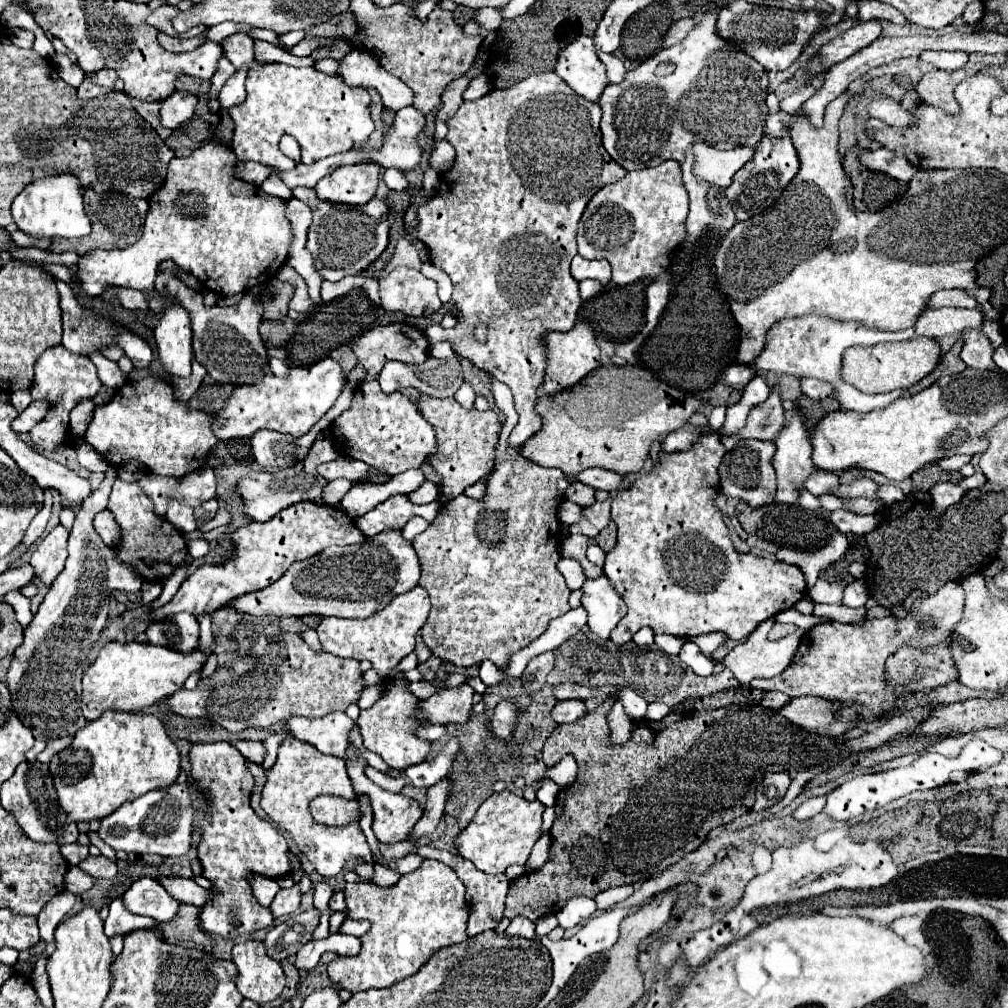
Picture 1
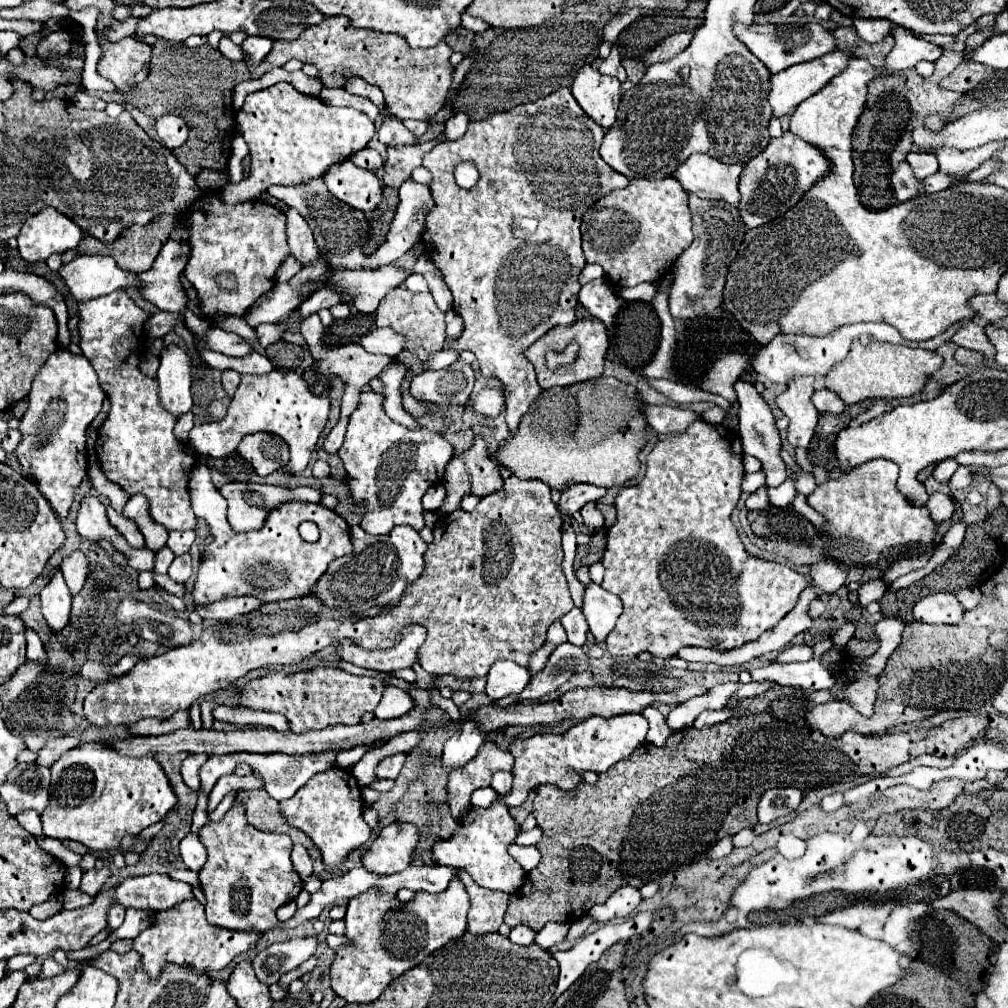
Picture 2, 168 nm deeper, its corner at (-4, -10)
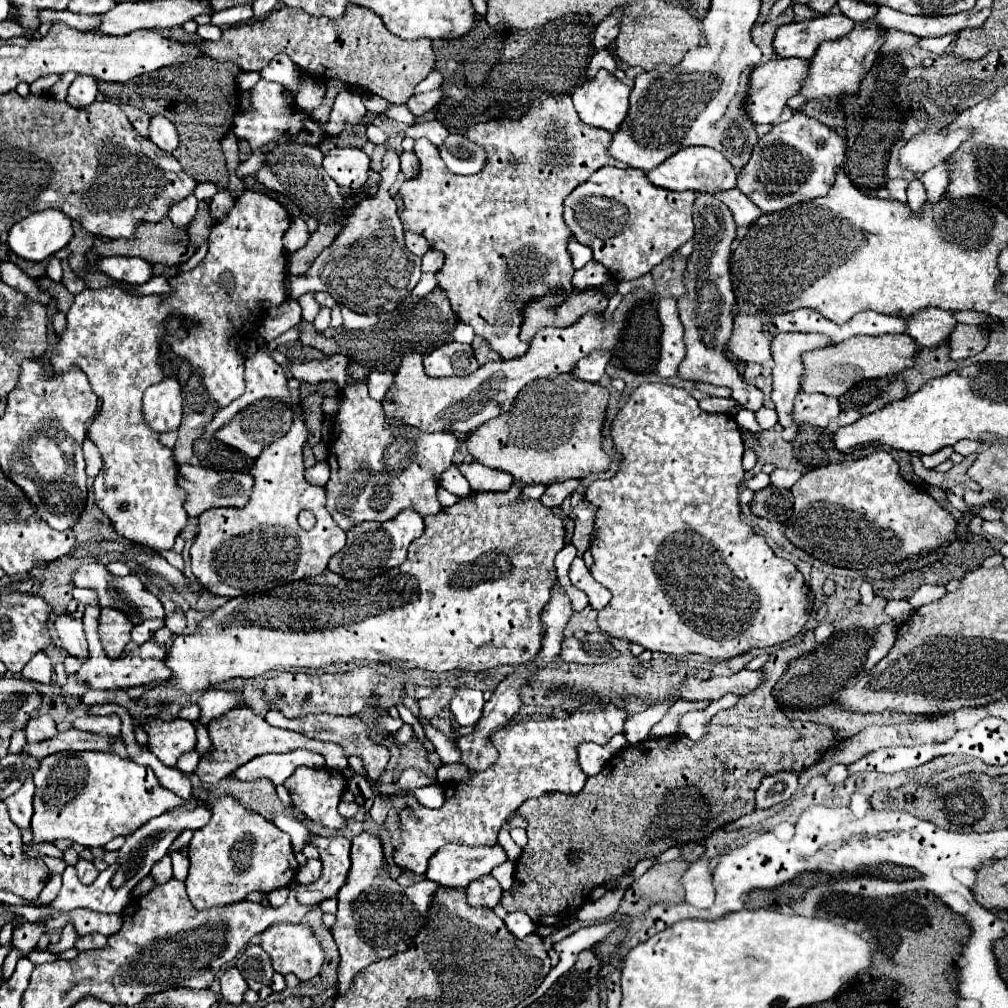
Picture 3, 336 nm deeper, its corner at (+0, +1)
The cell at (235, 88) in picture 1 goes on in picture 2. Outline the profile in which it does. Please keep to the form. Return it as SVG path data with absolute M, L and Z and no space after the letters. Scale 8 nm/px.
M247 37L241 47L243 47L245 57L247 57L245 63L251 67L257 67L267 57L267 53L271 51L273 41L267 37Z

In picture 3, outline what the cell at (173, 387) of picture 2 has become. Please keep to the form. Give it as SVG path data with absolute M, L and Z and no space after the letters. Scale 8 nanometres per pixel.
M165 378L159 384L153 384L143 394L143 418L145 424L157 432L171 432L181 426L183 416L183 398L181 384L175 378Z

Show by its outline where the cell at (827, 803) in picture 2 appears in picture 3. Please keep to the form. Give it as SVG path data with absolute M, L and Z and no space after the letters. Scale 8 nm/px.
M835 764L827 772L827 780L833 784L841 784L845 778L847 778L847 766L843 766L843 764Z

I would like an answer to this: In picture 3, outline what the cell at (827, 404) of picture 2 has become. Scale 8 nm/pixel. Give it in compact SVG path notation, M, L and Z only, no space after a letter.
M799 392L795 396L793 408L793 424L784 428L782 438L791 442L797 437L799 424L811 424L815 428L827 428L831 420L839 416L839 400L825 396L825 394L807 394Z

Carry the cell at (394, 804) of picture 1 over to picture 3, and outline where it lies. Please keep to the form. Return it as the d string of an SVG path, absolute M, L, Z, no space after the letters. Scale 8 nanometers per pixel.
M367 832L353 838L351 870L345 884L337 892L337 922L331 928L341 954L339 992L347 992L351 980L369 964L381 958L389 958L397 952L405 952L409 948L417 932L423 928L435 892L437 884L433 884L431 880L421 880L409 888L399 886L393 878L387 876L379 838Z

